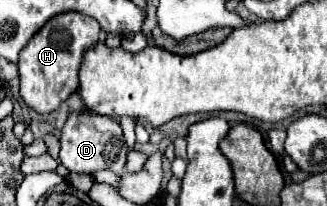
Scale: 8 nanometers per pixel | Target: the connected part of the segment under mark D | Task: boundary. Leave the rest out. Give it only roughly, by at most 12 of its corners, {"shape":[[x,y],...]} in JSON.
{"shape":[[71,112],[59,140],[69,172],[121,174],[129,148],[115,118]]}

